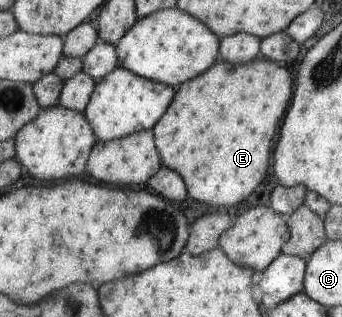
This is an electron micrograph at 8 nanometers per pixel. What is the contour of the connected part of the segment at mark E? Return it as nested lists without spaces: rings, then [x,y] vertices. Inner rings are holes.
[[[262,54],[244,64],[218,61],[209,70],[176,86],[178,96],[174,95],[174,104],[169,104],[170,112],[165,112],[151,131],[156,137],[157,151],[164,166],[180,174],[188,197],[208,204],[210,210],[220,210],[222,206],[236,207],[266,178],[274,136],[284,112],[288,112],[288,104],[292,104],[292,78],[284,66],[278,66],[278,62]]]

